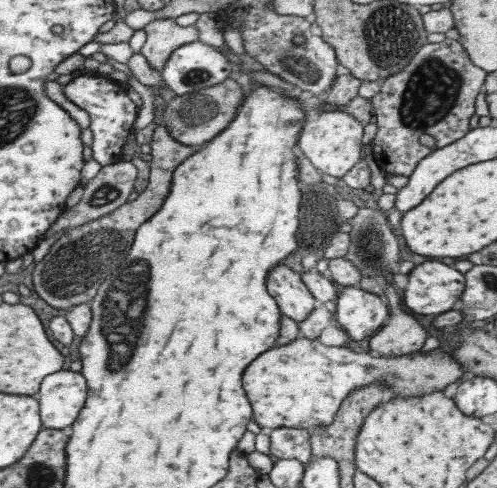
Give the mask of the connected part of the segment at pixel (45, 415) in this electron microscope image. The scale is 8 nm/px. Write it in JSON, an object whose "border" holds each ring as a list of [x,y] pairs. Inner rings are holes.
{"border":[[[54,371],[46,375],[37,391],[40,425],[61,430],[71,425],[86,400],[86,381],[79,372]]]}

